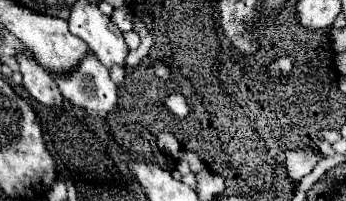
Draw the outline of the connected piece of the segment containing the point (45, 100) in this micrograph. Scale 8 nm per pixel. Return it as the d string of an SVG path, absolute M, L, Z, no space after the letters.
M16 55L18 61L18 69L22 73L22 85L24 89L42 105L46 107L54 107L54 105L62 105L62 95L58 85L54 83L54 79L40 69L34 59L26 57L26 55Z

